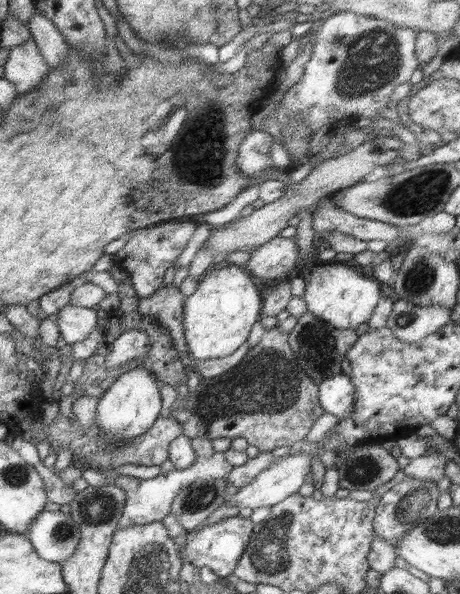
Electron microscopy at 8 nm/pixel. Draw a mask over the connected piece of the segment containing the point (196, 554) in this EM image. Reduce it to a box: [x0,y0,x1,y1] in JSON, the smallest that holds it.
[182,517,255,578]

